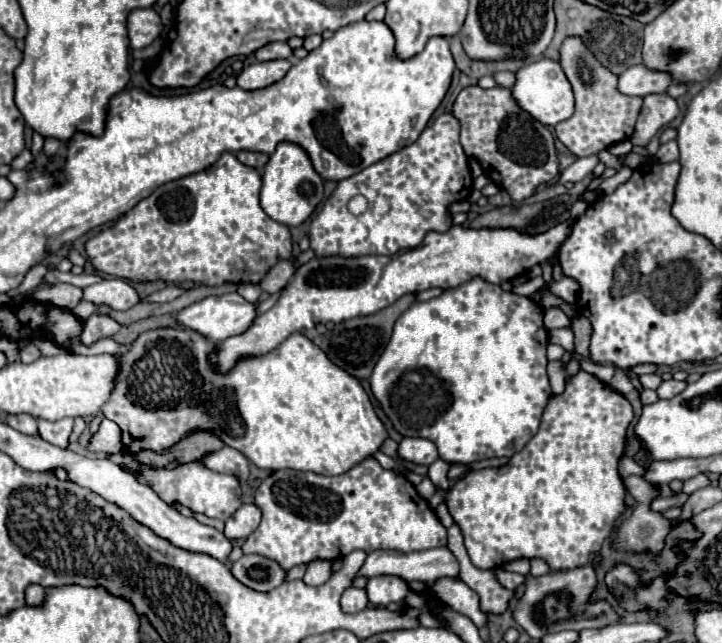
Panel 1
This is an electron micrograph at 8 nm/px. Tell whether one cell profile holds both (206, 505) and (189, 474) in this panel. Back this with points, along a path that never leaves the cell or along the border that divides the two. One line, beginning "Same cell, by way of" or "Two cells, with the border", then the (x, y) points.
Same cell, by way of (204, 490)

